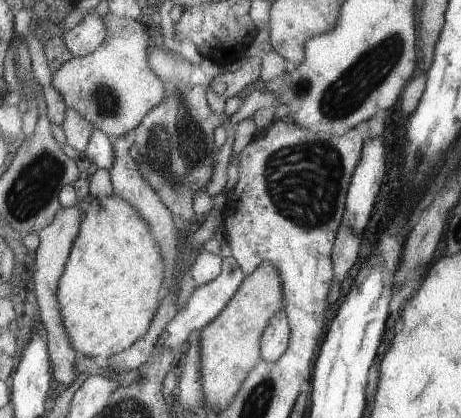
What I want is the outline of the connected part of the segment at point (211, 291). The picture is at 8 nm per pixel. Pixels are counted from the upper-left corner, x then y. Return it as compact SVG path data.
M233 255L225 257L223 272L213 282L203 286L197 286L193 294L187 299L183 308L167 325L158 342L160 347L167 347L173 349L177 354L183 354L183 349L181 348L183 344L187 344L193 335L200 333L225 310L225 307L237 294L237 291L241 288L246 278L247 274L243 268L241 268L239 261Z

